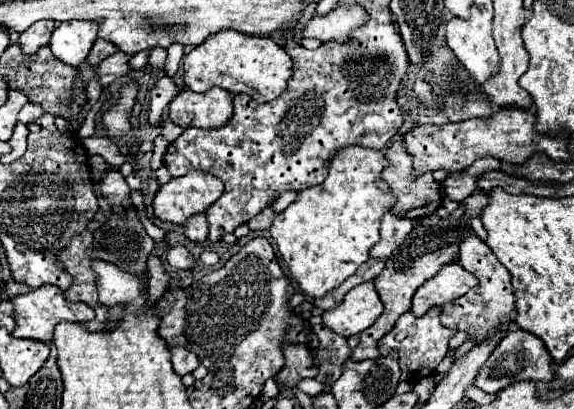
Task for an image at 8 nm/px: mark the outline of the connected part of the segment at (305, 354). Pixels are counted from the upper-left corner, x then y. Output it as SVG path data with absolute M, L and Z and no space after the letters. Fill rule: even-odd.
M305 344L299 346L285 346L283 348L287 364L283 368L281 374L277 374L275 382L295 388L299 384L299 380L303 378L315 378L317 376L317 366L313 364L313 356L307 350Z

